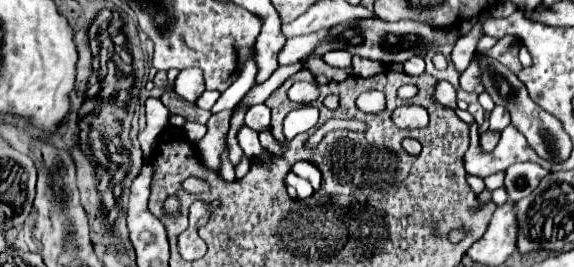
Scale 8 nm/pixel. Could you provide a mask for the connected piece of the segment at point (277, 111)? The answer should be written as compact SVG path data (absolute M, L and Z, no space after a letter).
M291 76L281 88L277 88L277 90L265 100L265 106L271 108L271 128L273 128L273 136L275 136L279 142L285 140L283 130L281 130L283 116L289 114L291 110L295 110L295 108L299 106L299 104L295 104L295 102L289 102L289 98L287 98L287 90L291 88L293 82L297 82L295 76Z

